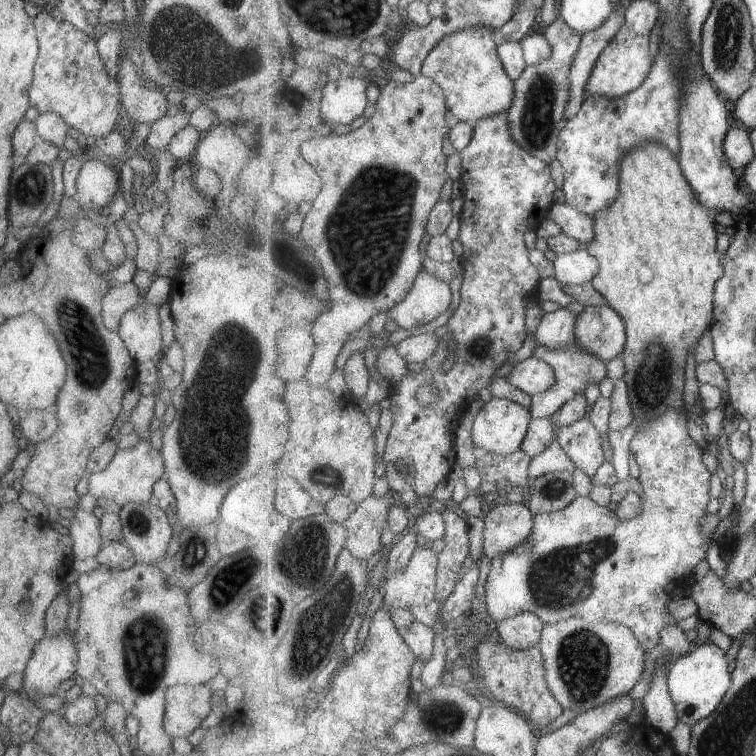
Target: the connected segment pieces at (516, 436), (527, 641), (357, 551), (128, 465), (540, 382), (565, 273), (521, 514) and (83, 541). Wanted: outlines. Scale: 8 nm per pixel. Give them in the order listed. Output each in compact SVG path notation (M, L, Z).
M492 398L476 416L472 430L474 444L489 452L508 456L523 448L527 440L532 421L532 411L523 404L510 399Z
M531 612L507 618L506 621L498 621L493 625L498 628L508 647L523 651L540 645L543 630L547 628L544 619Z
M392 490L384 498L372 496L359 504L358 510L343 524L349 532L347 548L358 558L380 557L384 542L382 534L388 528L391 506L396 495Z
M141 440L132 449L117 449L105 470L88 475L88 490L94 498L112 500L120 507L128 503L150 503L154 498L154 483L165 474L165 462L161 452L154 450L150 442Z
M534 354L517 363L507 377L518 388L533 395L549 391L559 381L555 366Z
M588 248L559 255L555 260L556 278L563 285L585 285L593 281L601 271L601 262Z
M507 501L493 505L484 519L484 552L495 559L524 544L535 530L534 511L528 504Z
M81 508L74 510L76 517L71 520L69 533L73 538L74 556L78 560L94 558L104 546L101 535L101 520Z

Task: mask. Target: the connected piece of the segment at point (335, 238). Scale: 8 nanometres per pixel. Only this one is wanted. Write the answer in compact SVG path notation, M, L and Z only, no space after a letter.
M424 74L415 77L411 83L401 83L393 80L388 81L385 88L382 90L380 97L376 103L376 111L370 117L365 125L352 131L350 134L338 136L336 134L329 137L318 137L301 146L302 154L317 168L317 171L322 175L325 180L326 186L321 192L322 196L314 201L314 210L309 212L310 216L306 216L304 230L302 231L301 238L306 241L306 244L315 250L318 258L323 264L326 278L328 279L331 288L331 300L333 307L324 313L312 326L317 340L317 351L315 352L312 364L310 365L307 381L310 381L317 387L326 387L330 382L330 378L336 372L336 364L338 358L346 346L346 342L350 339L350 334L356 330L368 327L369 322L378 313L390 313L395 306L398 306L415 288L415 282L419 278L419 274L424 269L424 254L422 254L422 240L426 236L427 226L431 220L431 214L434 212L436 205L439 204L442 198L442 190L448 184L448 163L449 156L444 156L445 140L448 138L449 133L453 128L454 120L451 117L449 106L447 105L447 94L444 87L436 82L436 79L430 78Z

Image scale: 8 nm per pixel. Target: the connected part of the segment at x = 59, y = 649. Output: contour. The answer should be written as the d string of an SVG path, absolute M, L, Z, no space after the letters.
M65 629L55 637L45 637L35 646L34 652L23 672L23 692L37 692L40 697L62 694L67 684L77 674L77 648L72 638L66 636Z

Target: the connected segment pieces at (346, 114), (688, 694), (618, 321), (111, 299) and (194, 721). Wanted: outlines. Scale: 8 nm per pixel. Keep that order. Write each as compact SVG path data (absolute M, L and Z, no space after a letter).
M341 76L328 82L323 89L321 115L328 124L349 126L366 112L370 79Z
M712 641L700 644L692 654L676 662L669 674L669 685L682 721L694 726L719 709L734 682L730 662L728 654Z
M609 304L585 307L579 315L575 333L589 353L609 361L622 357L627 349L627 322Z
M134 281L118 283L117 286L110 287L102 299L104 324L111 331L118 333L124 313L142 300L139 288L134 285Z
M171 686L165 694L165 732L173 739L188 737L210 714L212 692L202 686Z

